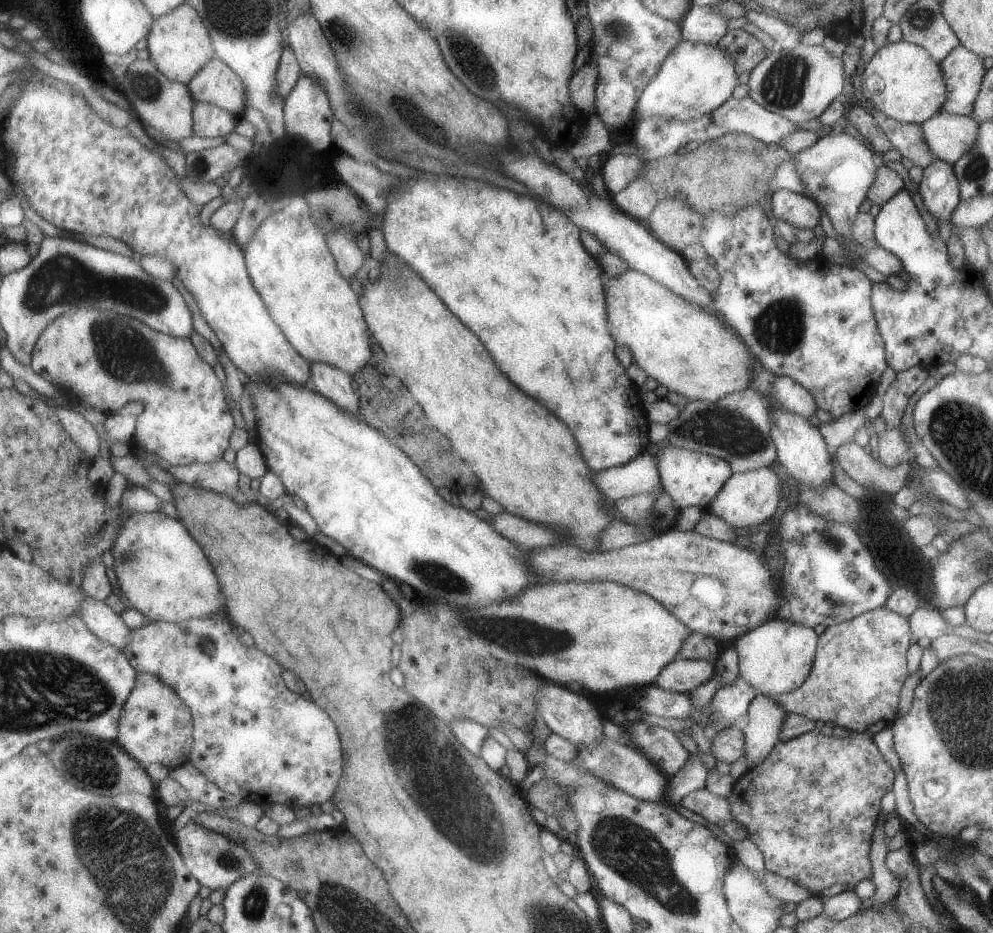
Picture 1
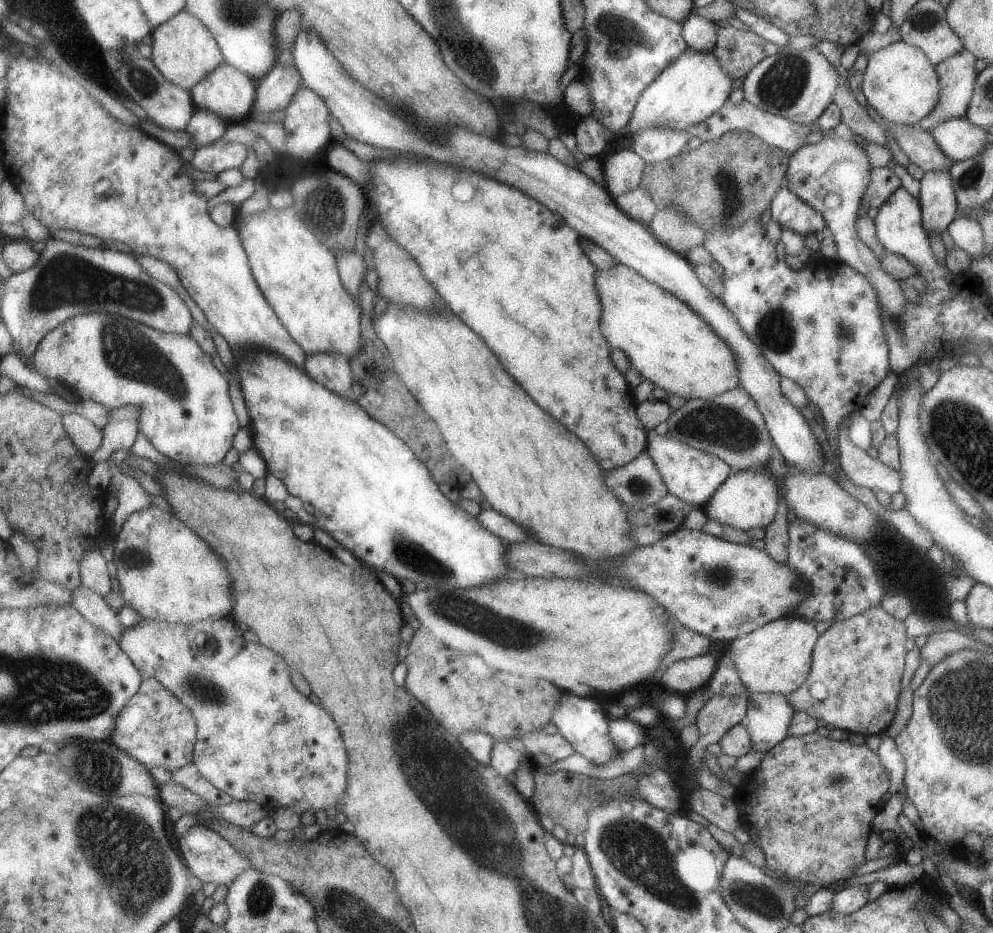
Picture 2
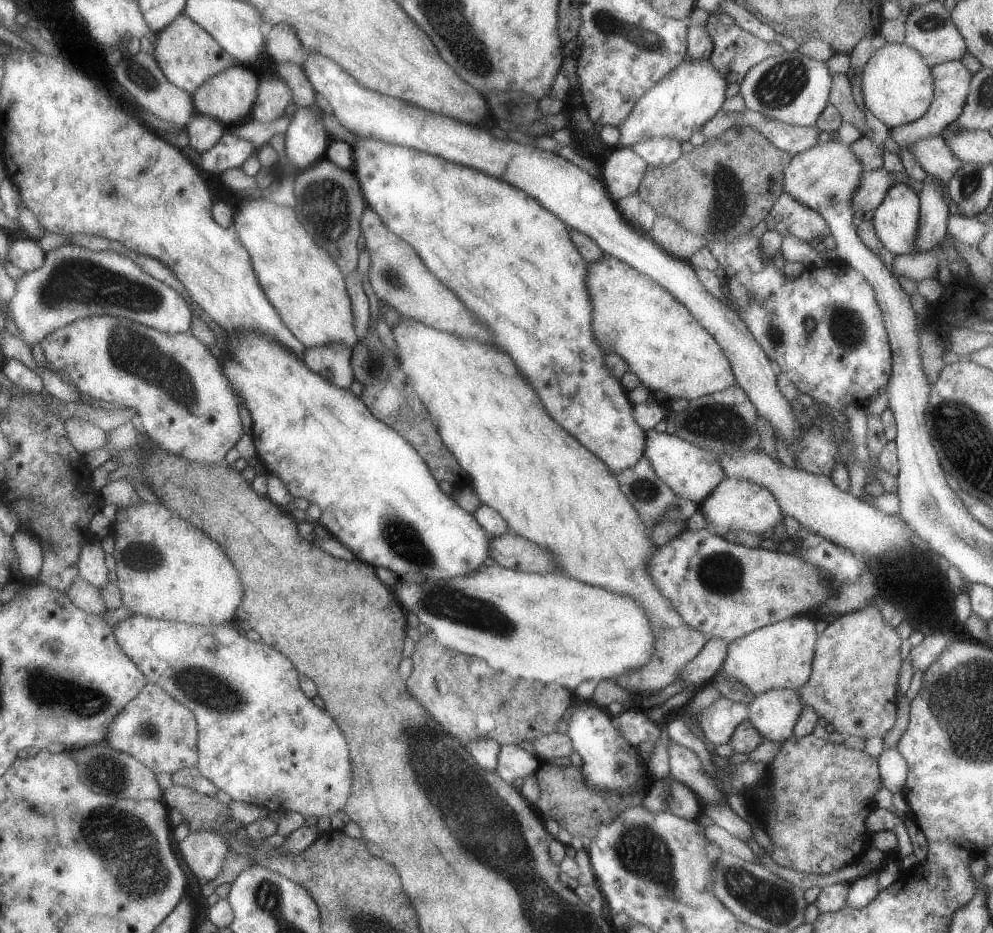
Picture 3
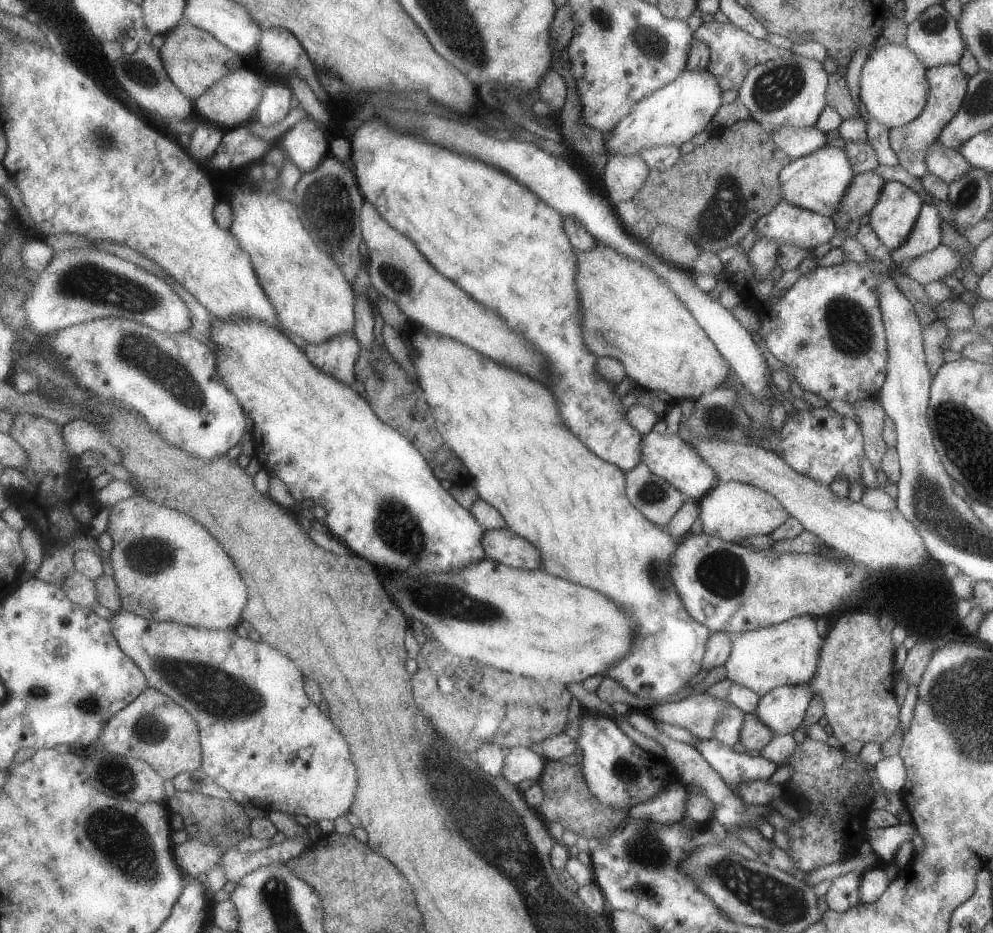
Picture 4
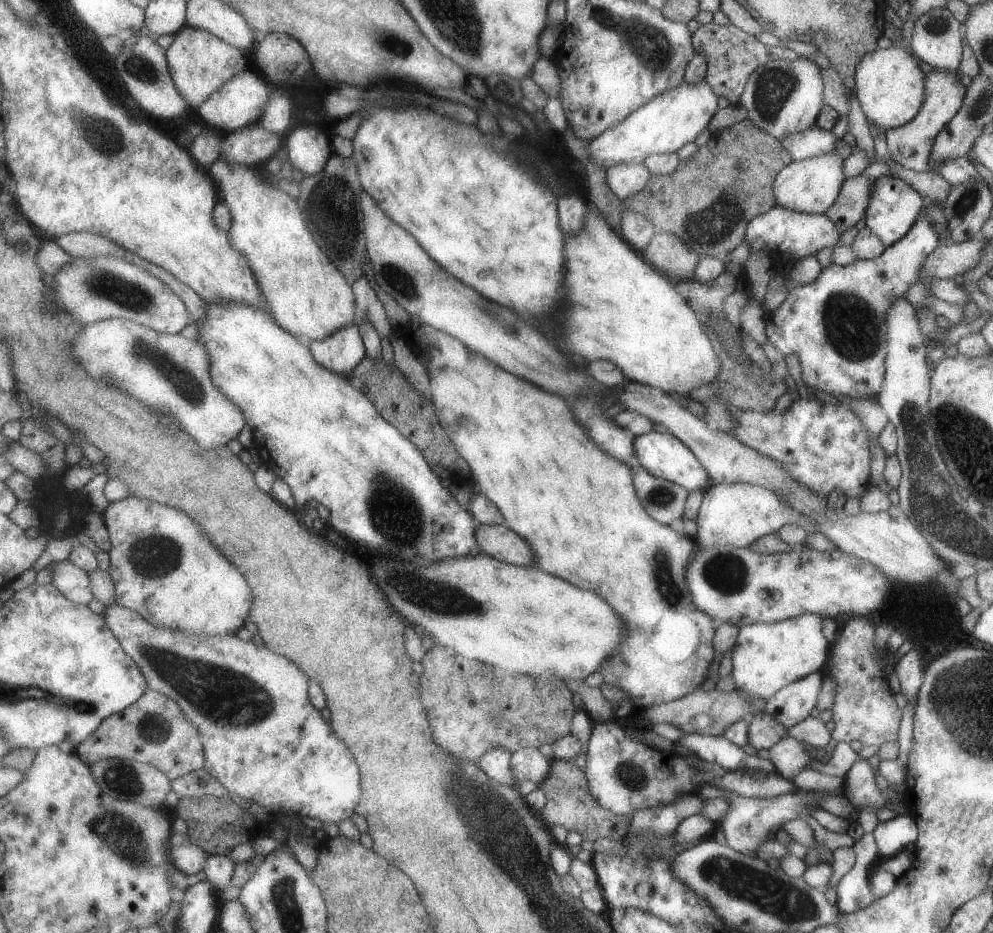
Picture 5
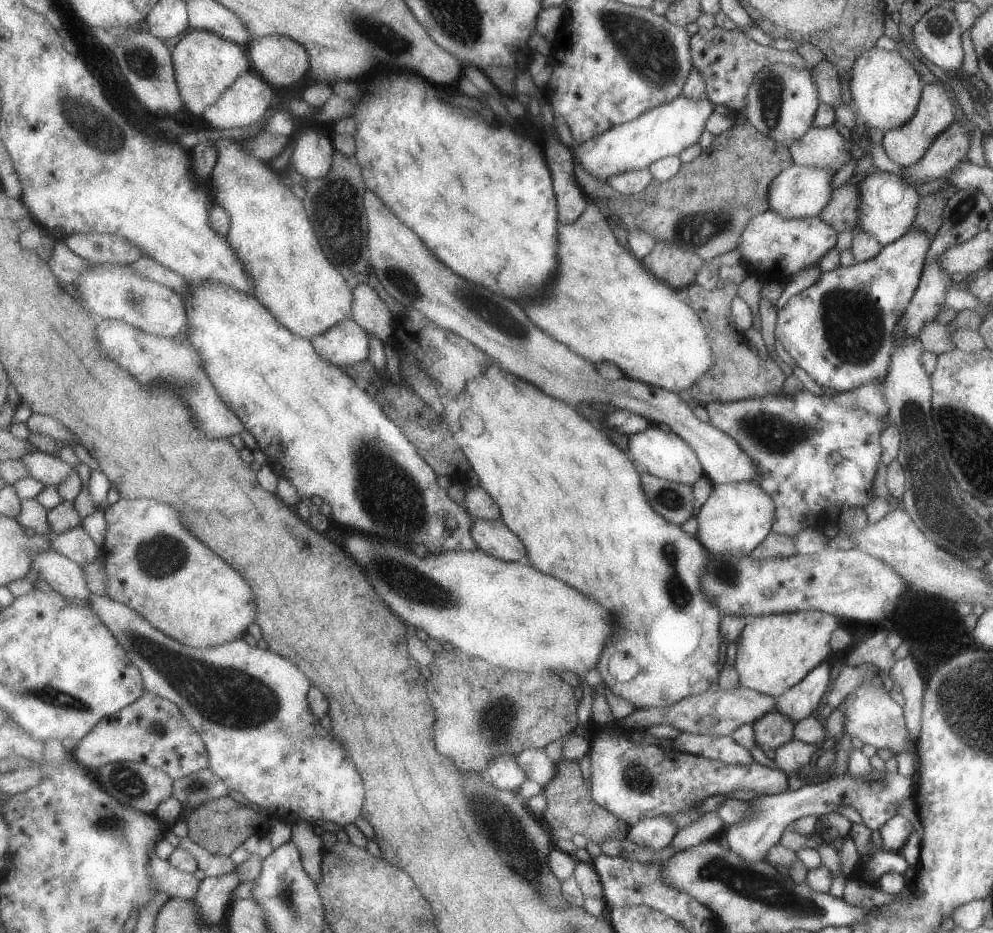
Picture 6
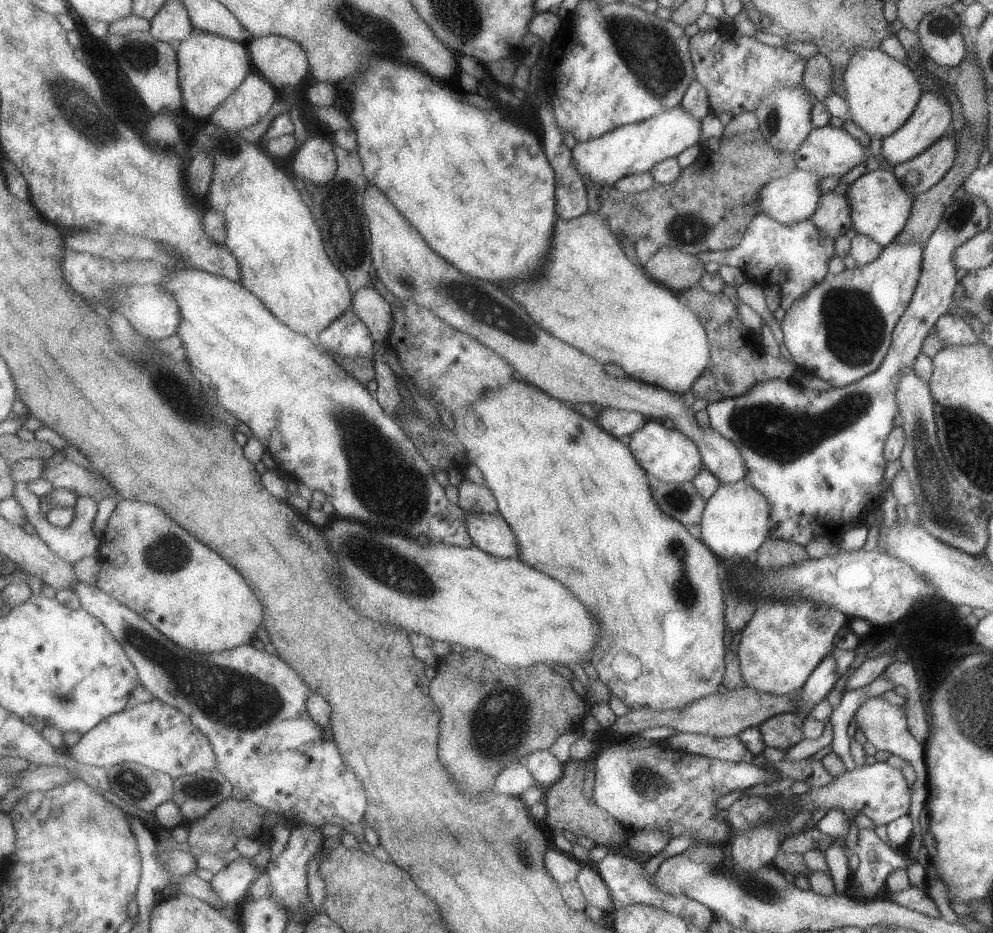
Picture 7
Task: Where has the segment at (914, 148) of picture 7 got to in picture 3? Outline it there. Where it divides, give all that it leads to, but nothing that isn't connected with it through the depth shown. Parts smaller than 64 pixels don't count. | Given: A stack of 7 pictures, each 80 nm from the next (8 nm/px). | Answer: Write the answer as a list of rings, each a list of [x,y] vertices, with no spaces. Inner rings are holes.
[[[961,60],[936,65],[931,68],[931,73],[933,76],[934,96],[926,114],[923,114],[922,118],[910,124],[894,127],[889,131],[890,136],[898,145],[899,157],[902,159],[905,172],[911,178],[922,181],[926,180],[929,175],[917,161],[911,143],[915,143],[918,139],[941,135],[946,130],[947,125],[962,114],[963,108],[967,103],[973,75],[971,70],[968,70]]]

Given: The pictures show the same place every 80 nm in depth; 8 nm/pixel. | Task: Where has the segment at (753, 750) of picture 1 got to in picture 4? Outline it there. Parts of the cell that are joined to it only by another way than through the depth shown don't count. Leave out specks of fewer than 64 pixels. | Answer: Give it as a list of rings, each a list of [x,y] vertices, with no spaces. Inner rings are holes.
[[[811,682],[784,685],[759,697],[758,718],[778,735],[793,734],[803,723],[815,690]]]

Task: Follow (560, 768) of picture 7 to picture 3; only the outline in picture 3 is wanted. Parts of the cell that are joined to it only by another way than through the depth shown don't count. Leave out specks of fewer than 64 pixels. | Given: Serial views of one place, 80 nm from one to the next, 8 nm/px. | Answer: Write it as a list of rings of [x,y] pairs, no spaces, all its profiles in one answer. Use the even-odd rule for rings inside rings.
[[[519,745],[501,746],[498,761],[498,774],[506,782],[514,783],[516,778],[526,778],[535,775],[543,761],[527,752]]]

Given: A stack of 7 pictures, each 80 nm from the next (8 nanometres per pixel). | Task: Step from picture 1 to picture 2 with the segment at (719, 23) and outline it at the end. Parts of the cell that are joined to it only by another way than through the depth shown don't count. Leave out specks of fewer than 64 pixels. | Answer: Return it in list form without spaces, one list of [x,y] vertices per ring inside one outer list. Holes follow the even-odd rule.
[[[695,12],[683,22],[683,37],[692,50],[712,53],[716,46],[718,25]]]

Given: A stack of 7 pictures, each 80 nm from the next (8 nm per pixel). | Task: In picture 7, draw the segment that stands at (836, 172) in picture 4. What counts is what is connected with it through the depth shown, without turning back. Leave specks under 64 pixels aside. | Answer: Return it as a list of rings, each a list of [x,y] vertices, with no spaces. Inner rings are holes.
[[[796,168],[785,177],[767,182],[757,194],[758,213],[770,215],[785,225],[809,219],[815,213],[822,196],[818,186],[819,180],[818,175]]]

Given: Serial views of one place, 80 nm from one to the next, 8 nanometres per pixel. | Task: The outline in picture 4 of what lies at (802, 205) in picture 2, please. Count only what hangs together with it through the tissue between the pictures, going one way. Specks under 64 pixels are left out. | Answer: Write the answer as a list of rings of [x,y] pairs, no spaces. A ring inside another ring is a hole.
[[[782,200],[755,222],[754,232],[760,239],[778,240],[779,246],[790,243],[813,252],[816,246],[826,244],[836,236],[836,226],[830,217]]]

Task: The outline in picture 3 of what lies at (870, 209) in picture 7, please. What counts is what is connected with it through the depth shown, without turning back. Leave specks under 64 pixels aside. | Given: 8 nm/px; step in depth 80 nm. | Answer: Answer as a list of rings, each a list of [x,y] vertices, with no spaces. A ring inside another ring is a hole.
[[[894,183],[886,192],[882,204],[874,212],[873,222],[876,234],[882,244],[895,255],[917,253],[917,239],[920,218],[920,199],[916,192],[902,183]]]

